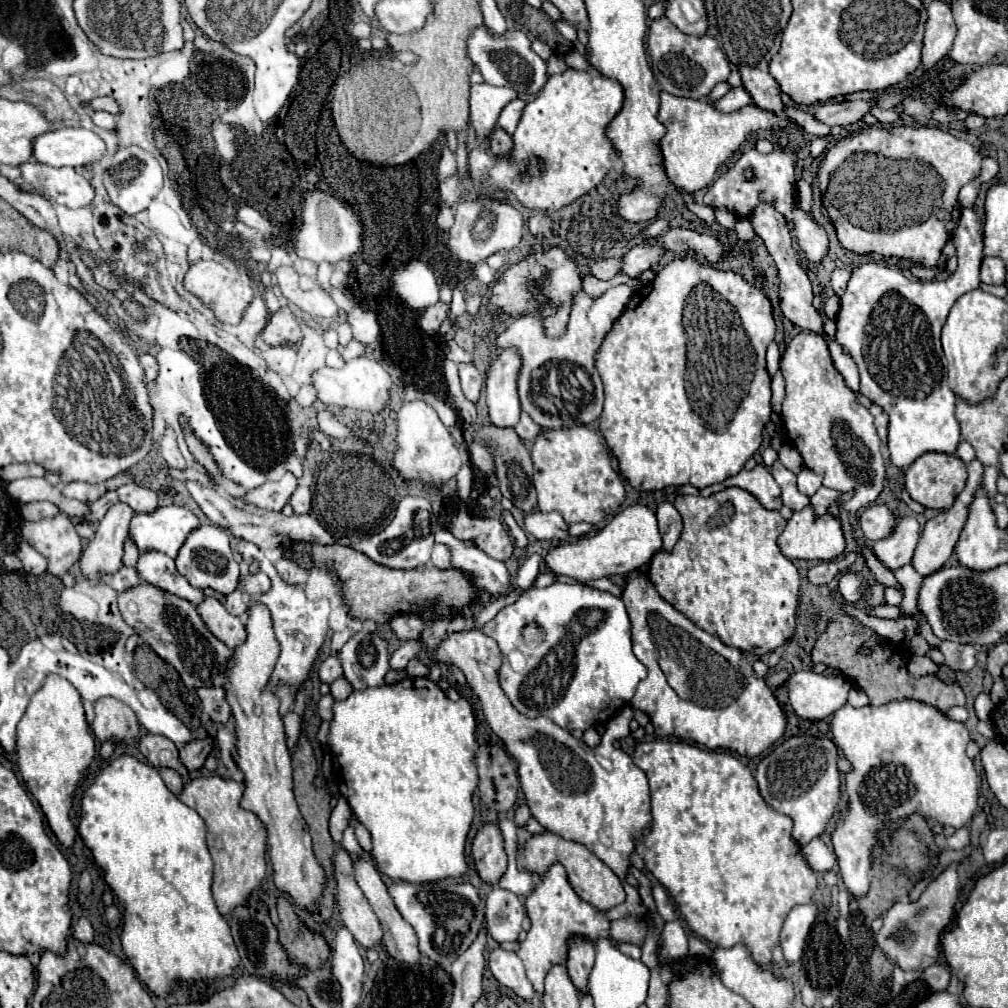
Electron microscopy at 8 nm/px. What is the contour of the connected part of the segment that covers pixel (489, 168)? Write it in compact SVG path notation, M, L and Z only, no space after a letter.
M567 68L563 74L551 76L545 88L539 92L539 96L533 102L529 102L523 110L523 116L513 134L515 148L511 154L511 162L503 162L503 158L495 158L491 152L481 148L471 150L467 180L461 184L457 176L443 180L439 186L441 204L455 206L455 202L459 202L463 194L469 194L471 190L475 190L475 186L493 186L513 194L527 208L561 210L563 206L571 204L573 200L577 200L579 196L595 188L603 180L603 176L611 170L613 162L619 158L619 152L615 150L613 142L607 138L605 132L621 108L623 108L623 86L617 80L605 78L599 72L573 70L573 68Z

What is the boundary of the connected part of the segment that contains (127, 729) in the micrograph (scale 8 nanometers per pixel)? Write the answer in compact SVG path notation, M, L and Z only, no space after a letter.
M111 696L99 698L95 702L95 720L91 728L101 742L109 738L125 742L139 736L139 722L135 718L135 712L127 704Z

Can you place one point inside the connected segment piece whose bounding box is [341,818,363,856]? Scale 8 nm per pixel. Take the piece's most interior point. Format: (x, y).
(349, 842)

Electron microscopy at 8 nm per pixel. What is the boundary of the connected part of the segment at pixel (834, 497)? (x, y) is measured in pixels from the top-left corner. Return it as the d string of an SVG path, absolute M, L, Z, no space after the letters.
M819 488L813 496L811 496L811 506L813 506L813 512L815 516L825 516L825 514L831 514L831 516L839 516L839 492L837 490L831 490L831 488Z

